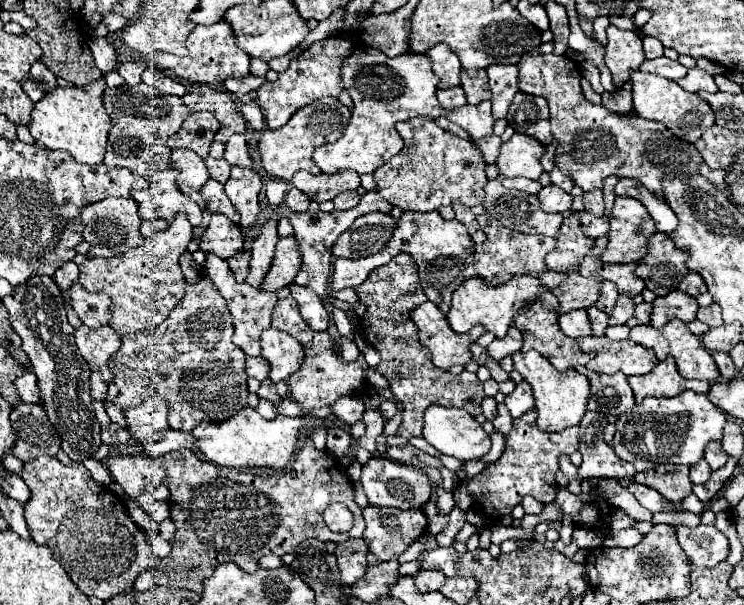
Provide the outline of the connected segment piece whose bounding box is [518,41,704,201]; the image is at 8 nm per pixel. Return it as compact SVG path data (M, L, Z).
M552 41L524 55L518 65L520 91L540 95L550 105L552 135L558 141L554 163L580 189L600 189L608 175L632 177L642 181L652 195L664 201L664 195L660 195L664 175L692 175L692 171L698 171L702 165L704 159L700 151L674 137L662 123L640 115L616 115L602 105L586 101L580 87L580 65L566 55L554 55Z

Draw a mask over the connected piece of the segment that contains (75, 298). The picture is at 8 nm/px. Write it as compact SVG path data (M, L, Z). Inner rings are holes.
M74 281L70 287L70 299L72 309L84 325L102 327L110 323L112 299L108 299L108 295L104 295L102 291L84 291L84 287L80 287L80 283Z

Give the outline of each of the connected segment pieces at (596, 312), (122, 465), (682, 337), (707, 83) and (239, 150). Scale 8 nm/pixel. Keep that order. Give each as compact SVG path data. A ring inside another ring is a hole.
M590 307L588 313L590 313L590 323L592 323L594 335L604 335L606 329L608 329L608 319L610 317L606 313L602 313L600 309L596 309L596 307Z
M114 455L108 457L106 467L128 497L138 497L146 487L160 485L166 475L164 467L146 455Z
M672 319L668 325L664 325L662 329L654 329L652 325L642 325L642 327L632 327L630 329L630 339L644 345L644 347L652 347L656 351L658 361L664 361L668 355L674 357L676 367L680 371L680 375L684 375L684 379L698 379L698 381L718 381L720 379L720 371L712 359L712 355L702 347L702 341L692 335L686 327L684 321L680 319Z
M698 67L696 69L690 69L688 75L678 81L678 85L682 89L686 89L686 91L692 91L692 93L702 91L702 89L704 91L710 91L710 93L716 93L718 91L718 87L714 83L714 77L710 73L706 73L706 71L698 69Z
M232 135L232 139L228 139L224 159L226 159L230 165L240 165L240 167L248 167L248 165L250 165L248 143L246 143L244 135Z

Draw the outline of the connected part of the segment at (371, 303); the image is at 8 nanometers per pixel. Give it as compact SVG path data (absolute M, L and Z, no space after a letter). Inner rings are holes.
M400 253L392 257L390 263L374 269L368 275L368 279L356 287L356 293L360 301L368 307L366 315L360 319L364 339L382 357L376 371L388 379L394 397L404 405L398 435L406 439L420 437L422 435L422 415L434 403L464 409L472 417L478 417L482 413L484 391L482 391L482 381L476 377L476 373L462 371L460 375L452 375L448 371L440 371L430 361L428 349L420 345L418 341L418 331L410 319L410 311L428 299L420 287L418 267L410 255Z

